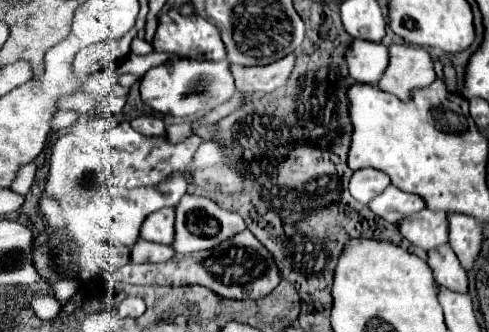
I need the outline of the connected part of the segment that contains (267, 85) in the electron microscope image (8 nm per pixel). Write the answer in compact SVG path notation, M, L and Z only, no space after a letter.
M288 54L286 58L268 64L268 66L230 66L232 76L236 80L236 88L244 92L272 92L280 86L286 86L290 70L294 66L294 56Z

